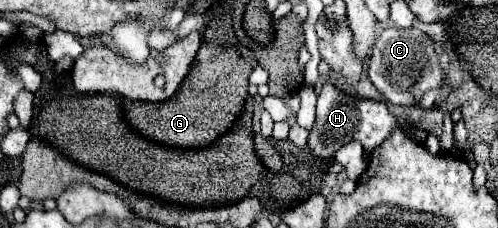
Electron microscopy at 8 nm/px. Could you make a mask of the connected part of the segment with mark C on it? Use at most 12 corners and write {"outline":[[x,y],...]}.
{"outline":[[385,29],[369,79],[387,103],[415,105],[443,79],[433,39]]}

